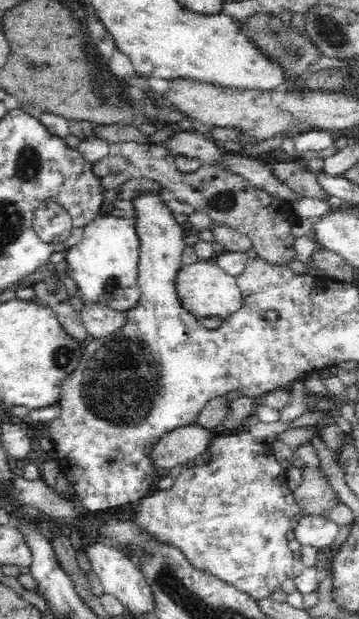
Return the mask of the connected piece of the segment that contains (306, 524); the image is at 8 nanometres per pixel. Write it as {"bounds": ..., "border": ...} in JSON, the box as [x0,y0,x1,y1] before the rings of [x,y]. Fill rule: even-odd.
{"bounds":[294,514,339,553],"border":[[[300,514],[294,523],[294,536],[301,547],[311,545],[323,553],[339,533],[339,526],[327,515]]]}

